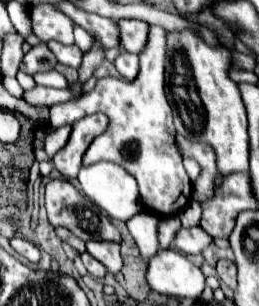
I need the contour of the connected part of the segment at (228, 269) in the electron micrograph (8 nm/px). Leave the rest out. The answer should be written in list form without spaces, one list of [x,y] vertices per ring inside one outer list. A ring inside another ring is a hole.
[[[219,260],[217,262],[217,274],[219,274],[219,280],[223,284],[227,284],[233,290],[237,288],[237,266],[231,260]]]

